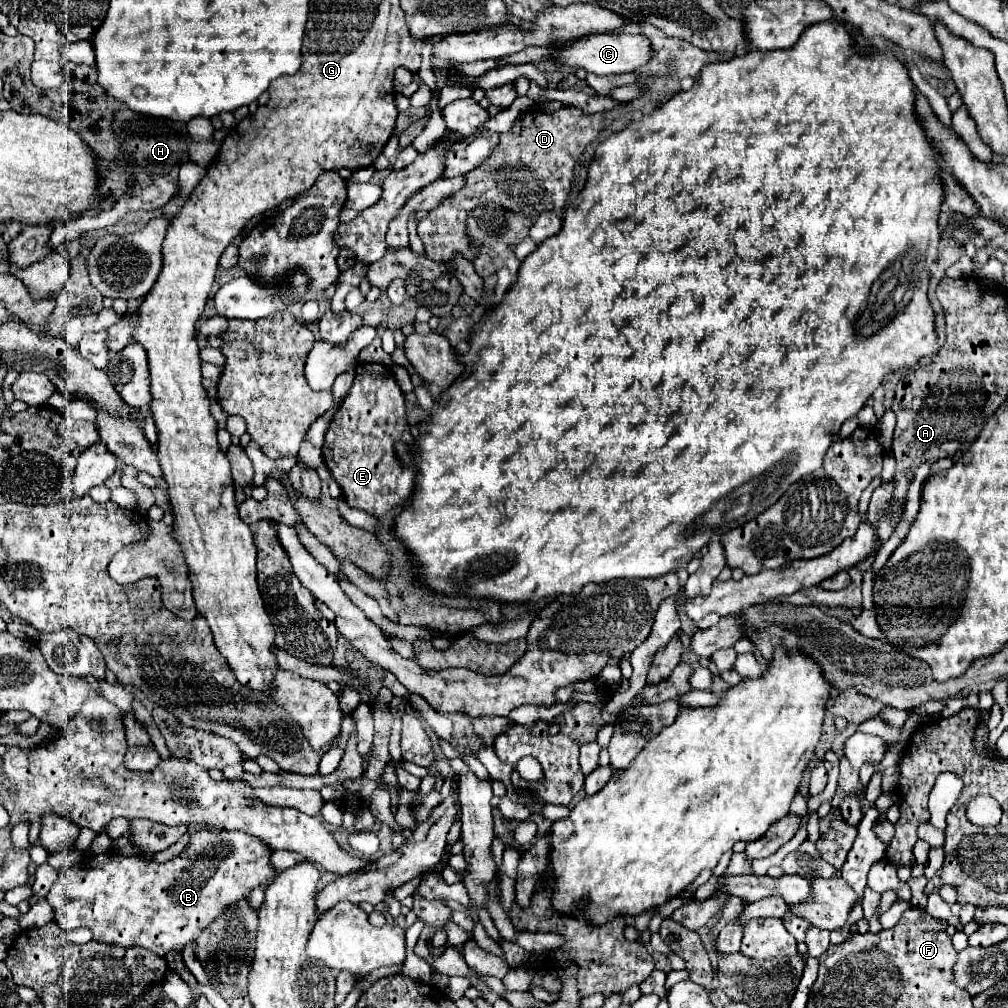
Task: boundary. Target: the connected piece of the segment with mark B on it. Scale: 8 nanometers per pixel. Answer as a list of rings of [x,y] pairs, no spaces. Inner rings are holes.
[[[196,829],[180,855],[168,863],[144,861],[140,857],[124,857],[120,853],[100,853],[94,859],[60,869],[56,883],[48,893],[48,903],[54,909],[56,921],[64,931],[74,931],[78,927],[88,927],[94,939],[100,943],[112,943],[120,947],[144,947],[160,957],[170,951],[180,951],[194,943],[198,935],[208,929],[212,919],[222,915],[230,905],[246,899],[256,887],[266,889],[276,877],[276,869],[270,865],[272,849],[258,837],[224,831],[224,829]]]

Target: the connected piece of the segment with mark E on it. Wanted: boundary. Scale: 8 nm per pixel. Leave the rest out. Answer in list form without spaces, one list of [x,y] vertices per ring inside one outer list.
[[[360,363],[356,367],[354,385],[340,403],[322,445],[324,463],[350,507],[362,509],[372,517],[384,517],[392,507],[402,505],[412,495],[416,467],[402,465],[394,451],[396,441],[412,441],[404,393],[386,365]]]

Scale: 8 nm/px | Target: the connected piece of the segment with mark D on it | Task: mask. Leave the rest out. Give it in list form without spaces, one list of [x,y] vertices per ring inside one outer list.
[[[564,107],[564,109],[554,111],[552,115],[534,113],[534,111],[518,115],[512,129],[508,133],[500,133],[500,137],[498,137],[500,141],[494,147],[494,151],[490,153],[490,157],[484,163],[480,163],[476,169],[472,169],[464,175],[464,187],[458,193],[450,195],[448,199],[442,199],[438,203],[438,207],[434,207],[428,213],[428,217],[418,223],[418,235],[426,247],[426,257],[432,261],[448,263],[456,255],[462,255],[464,259],[474,261],[476,247],[470,247],[470,237],[466,233],[466,219],[468,219],[468,213],[478,205],[486,205],[492,201],[504,209],[510,209],[516,213],[520,211],[528,217],[538,217],[544,211],[562,209],[568,199],[568,193],[570,193],[574,165],[576,165],[578,157],[582,155],[582,151],[586,149],[586,145],[598,137],[600,127],[602,127],[602,113],[584,115],[578,107]]]

